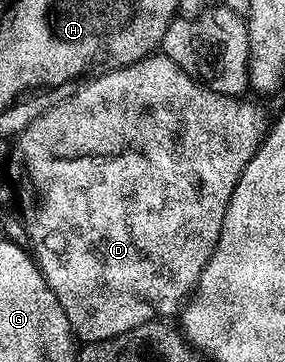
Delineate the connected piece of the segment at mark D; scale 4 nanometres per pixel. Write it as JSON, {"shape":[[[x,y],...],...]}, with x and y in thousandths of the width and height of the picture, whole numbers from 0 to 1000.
{"shape":[[[551,144],[495,171],[316,213],[218,282],[109,331],[109,343],[95,343],[56,373],[60,436],[74,445],[74,506],[60,514],[60,547],[74,555],[74,602],[88,610],[88,646],[102,655],[95,680],[179,807],[193,807],[193,829],[207,829],[221,865],[235,870],[235,895],[249,895],[256,931],[274,948],[389,939],[389,928],[432,928],[432,917],[460,917],[460,906],[488,906],[488,895],[516,895],[554,873],[593,873],[579,867],[607,867],[621,854],[632,859],[688,804],[705,757],[761,682],[782,597],[825,530],[825,508],[839,508],[853,464],[867,464],[937,367],[937,326],[930,337],[912,298],[888,282],[846,279],[860,276],[730,249],[667,204],[642,199],[614,166]]]}

